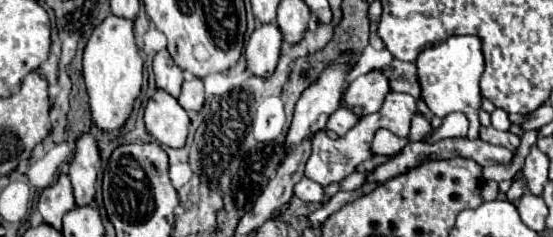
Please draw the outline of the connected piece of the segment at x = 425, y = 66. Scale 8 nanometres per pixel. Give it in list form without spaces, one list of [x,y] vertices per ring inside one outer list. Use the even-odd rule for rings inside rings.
[[[453,35],[447,41],[427,47],[417,57],[417,75],[421,81],[421,97],[429,105],[431,113],[437,117],[445,117],[453,111],[461,111],[469,119],[469,130],[466,137],[477,139],[479,135],[479,111],[481,111],[481,91],[479,79],[483,75],[483,51],[481,39],[475,35]]]

